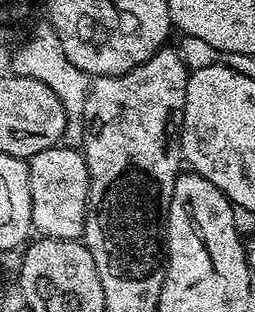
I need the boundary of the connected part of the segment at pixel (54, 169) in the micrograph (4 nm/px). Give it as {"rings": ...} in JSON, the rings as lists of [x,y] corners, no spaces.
{"rings":[[[54,147],[39,151],[39,155],[28,158],[31,179],[31,203],[33,204],[33,228],[40,236],[55,239],[78,240],[85,231],[85,216],[89,214],[89,168],[84,152],[80,148]]]}

